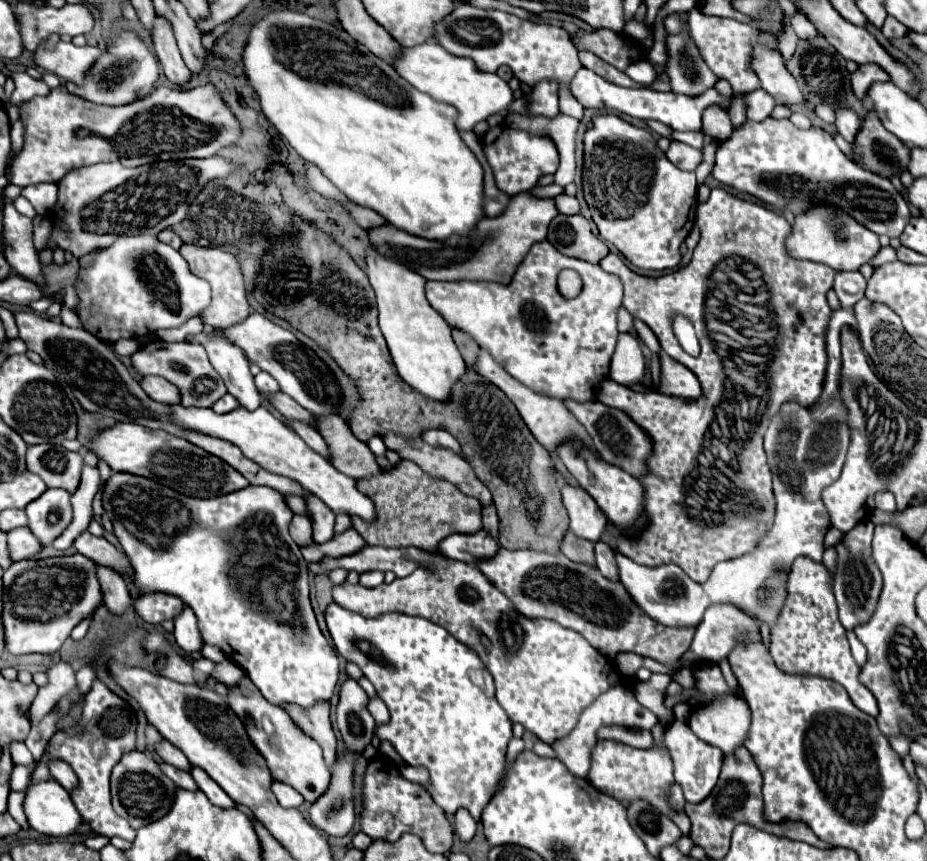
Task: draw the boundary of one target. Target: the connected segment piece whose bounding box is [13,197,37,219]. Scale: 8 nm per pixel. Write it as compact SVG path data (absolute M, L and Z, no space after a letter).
M17 197L15 201L13 201L13 205L15 205L15 209L21 213L21 215L27 215L29 219L33 219L37 213L35 213L35 209L33 209L33 205L31 203L27 203L27 199L25 197Z

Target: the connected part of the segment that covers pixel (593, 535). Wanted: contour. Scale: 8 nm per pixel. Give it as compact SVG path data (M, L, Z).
M565 483L561 487L561 495L569 515L569 529L581 539L587 539L593 543L599 541L607 525L607 517L603 515L599 505L579 485Z

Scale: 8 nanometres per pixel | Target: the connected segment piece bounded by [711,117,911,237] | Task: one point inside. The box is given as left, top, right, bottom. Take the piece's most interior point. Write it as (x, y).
(783, 166)

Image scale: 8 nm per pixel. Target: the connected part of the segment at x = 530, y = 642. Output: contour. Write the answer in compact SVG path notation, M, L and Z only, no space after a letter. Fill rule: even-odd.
M439 551L433 553L431 561L423 561L409 577L395 579L389 585L379 585L373 589L367 589L363 585L351 585L341 583L333 585L333 603L361 613L365 617L379 617L383 613L399 611L405 615L419 615L427 617L429 621L445 627L455 639L471 647L489 673L495 679L495 696L499 705L505 709L509 719L513 723L521 723L527 731L535 733L539 741L551 745L551 741L557 741L571 733L571 727L577 725L579 713L599 697L599 693L605 693L613 685L607 679L607 673L611 671L611 661L607 661L599 651L595 651L579 633L565 629L549 619L527 619L521 613L513 609L513 603L473 565L453 561Z

